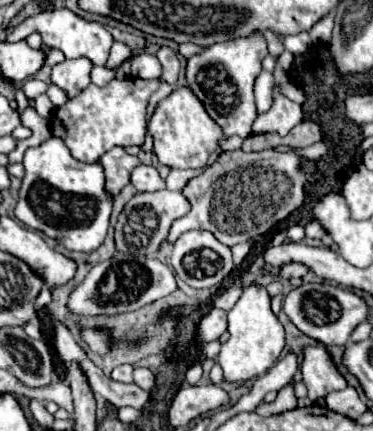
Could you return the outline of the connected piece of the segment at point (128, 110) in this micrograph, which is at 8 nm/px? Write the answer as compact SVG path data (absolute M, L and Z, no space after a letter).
M115 78L107 86L89 84L81 96L67 100L56 109L51 119L51 132L61 138L71 154L81 162L95 162L115 146L141 146L145 138L145 108L149 96L159 88L159 84L159 80L141 78Z

